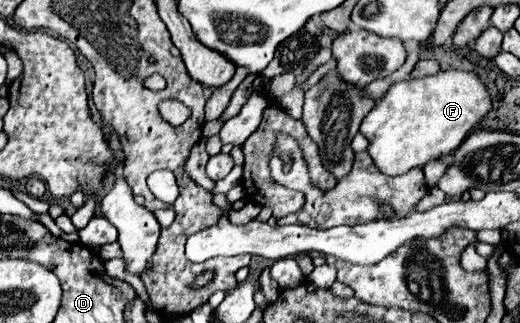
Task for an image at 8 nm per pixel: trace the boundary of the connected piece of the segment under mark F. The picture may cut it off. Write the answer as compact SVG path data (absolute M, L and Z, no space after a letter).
M440 71L430 77L394 83L362 119L360 133L370 143L368 153L378 171L388 177L398 177L408 169L422 167L430 159L452 153L490 107L490 95L476 73Z

